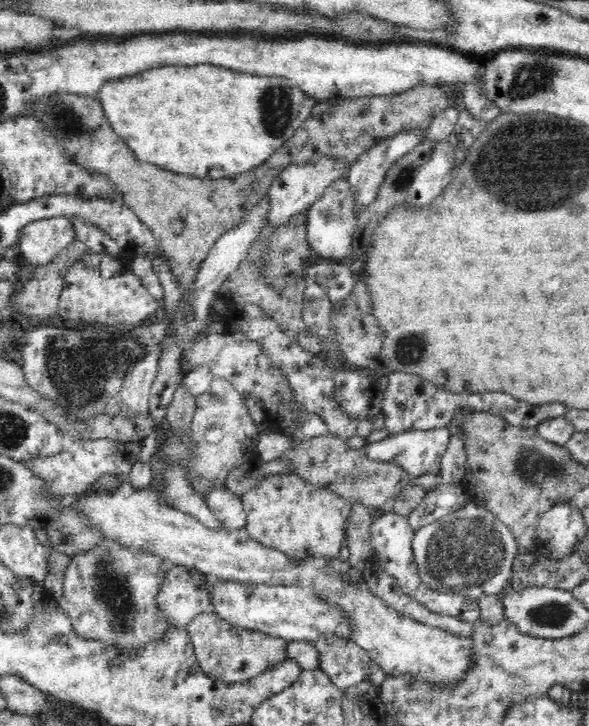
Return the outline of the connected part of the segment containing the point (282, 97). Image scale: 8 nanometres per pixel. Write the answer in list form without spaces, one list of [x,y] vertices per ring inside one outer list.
[[[168,65],[134,76],[110,78],[96,96],[111,127],[140,160],[178,174],[198,178],[220,178],[248,172],[289,139],[311,117],[315,100],[304,96],[289,78],[239,73],[214,65]]]

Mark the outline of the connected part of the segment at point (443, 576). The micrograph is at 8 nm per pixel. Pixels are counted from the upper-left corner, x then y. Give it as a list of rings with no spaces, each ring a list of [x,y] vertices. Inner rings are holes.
[[[470,501],[460,512],[441,521],[423,526],[415,532],[413,547],[416,555],[416,562],[420,567],[420,574],[426,584],[436,590],[446,592],[459,592],[466,596],[484,596],[496,594],[503,596],[511,590],[512,580],[517,577],[513,567],[514,559],[518,552],[516,539],[512,531],[494,514],[484,510],[482,506]]]

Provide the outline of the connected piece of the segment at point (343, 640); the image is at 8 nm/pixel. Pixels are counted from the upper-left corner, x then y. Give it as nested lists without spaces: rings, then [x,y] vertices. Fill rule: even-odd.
[[[335,632],[318,634],[315,645],[322,655],[320,668],[325,670],[332,682],[343,691],[368,676],[372,659],[370,653],[349,636]]]

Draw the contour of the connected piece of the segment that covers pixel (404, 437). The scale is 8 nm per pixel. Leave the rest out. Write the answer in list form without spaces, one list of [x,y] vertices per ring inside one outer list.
[[[438,427],[432,429],[414,428],[404,432],[391,434],[381,441],[370,443],[367,446],[367,453],[374,460],[393,460],[403,466],[412,478],[423,474],[440,473],[441,460],[447,451],[453,427]]]

